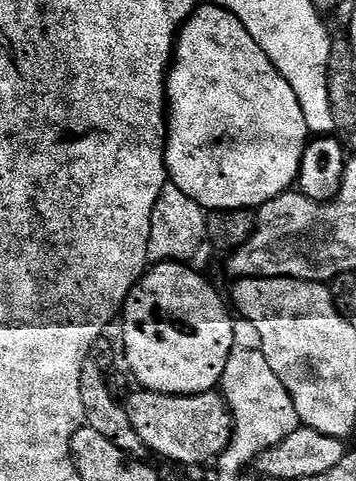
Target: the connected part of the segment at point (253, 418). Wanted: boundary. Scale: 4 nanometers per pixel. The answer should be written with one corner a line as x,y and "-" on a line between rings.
233,350
226,362
222,395
232,411
232,435
236,438
236,448
228,448
228,460
244,460
244,452
240,448
258,448
261,452
273,448
282,438
286,438
295,428
301,427
298,414
294,410
294,402
282,386
278,374
270,370
270,362
266,362
264,353
254,350

